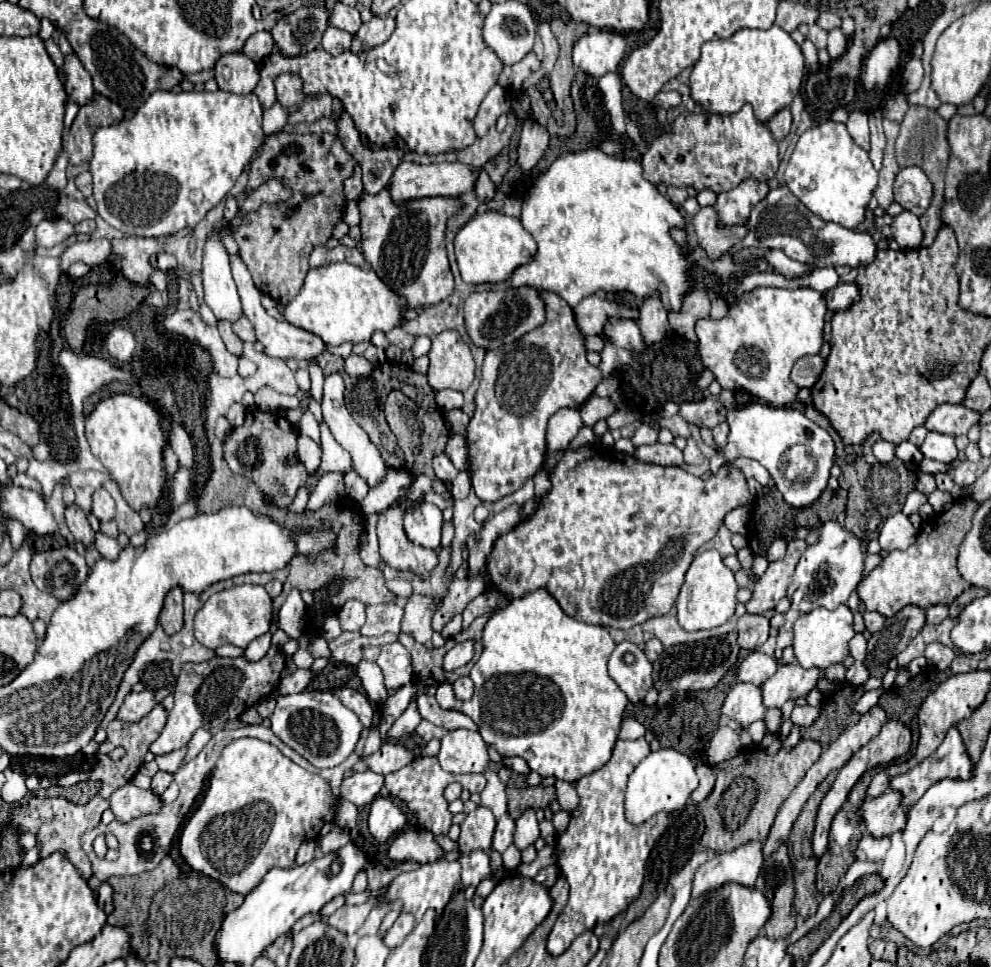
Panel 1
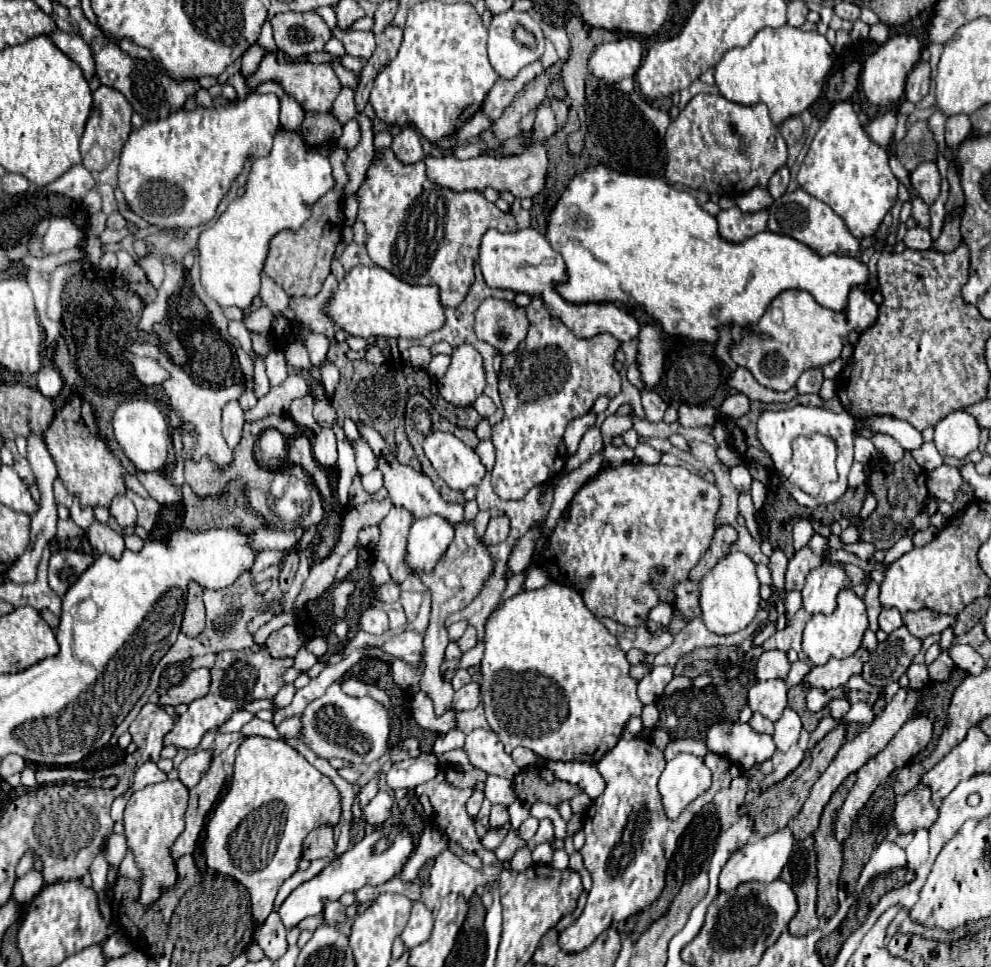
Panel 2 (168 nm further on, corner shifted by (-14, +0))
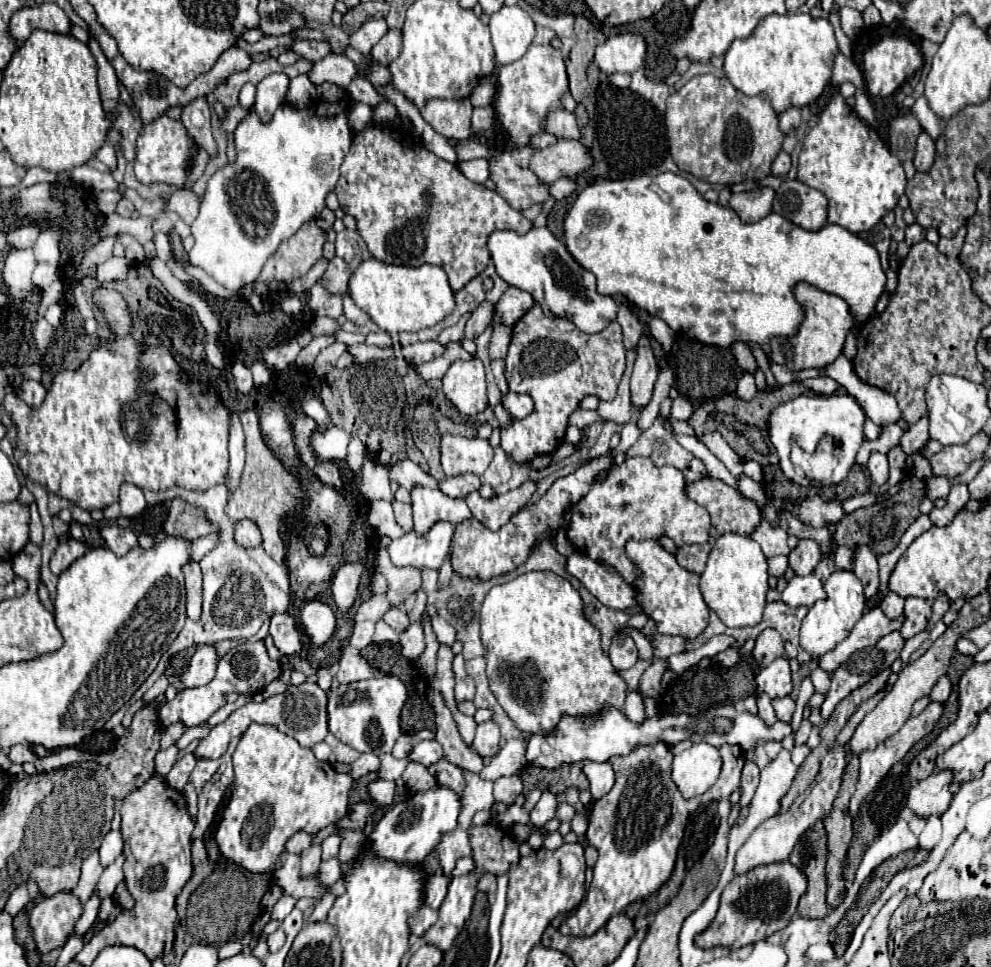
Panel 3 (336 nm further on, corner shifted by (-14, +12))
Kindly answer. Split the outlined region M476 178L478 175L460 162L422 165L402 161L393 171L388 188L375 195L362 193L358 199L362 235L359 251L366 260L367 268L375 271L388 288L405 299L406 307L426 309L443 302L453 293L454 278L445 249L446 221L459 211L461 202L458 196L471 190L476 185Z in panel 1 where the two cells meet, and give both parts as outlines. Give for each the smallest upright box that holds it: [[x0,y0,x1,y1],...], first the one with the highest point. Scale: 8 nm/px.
[[388,162,478,204],[358,188,461,309]]

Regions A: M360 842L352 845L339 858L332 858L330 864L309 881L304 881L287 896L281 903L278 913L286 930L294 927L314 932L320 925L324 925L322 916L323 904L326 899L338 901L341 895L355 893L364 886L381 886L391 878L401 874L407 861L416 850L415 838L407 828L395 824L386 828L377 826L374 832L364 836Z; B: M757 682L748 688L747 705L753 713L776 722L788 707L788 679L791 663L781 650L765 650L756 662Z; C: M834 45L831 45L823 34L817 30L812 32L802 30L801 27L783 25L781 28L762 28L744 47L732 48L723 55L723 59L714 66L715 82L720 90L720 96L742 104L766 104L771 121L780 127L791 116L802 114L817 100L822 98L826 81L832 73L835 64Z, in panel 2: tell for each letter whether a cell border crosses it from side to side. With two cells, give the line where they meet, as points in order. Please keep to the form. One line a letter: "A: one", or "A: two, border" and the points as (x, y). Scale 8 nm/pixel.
A: two, border (321, 914), (319, 913), (316, 916), (310, 915), (295, 926)
B: two, border (757, 680), (771, 678), (785, 680)
C: one

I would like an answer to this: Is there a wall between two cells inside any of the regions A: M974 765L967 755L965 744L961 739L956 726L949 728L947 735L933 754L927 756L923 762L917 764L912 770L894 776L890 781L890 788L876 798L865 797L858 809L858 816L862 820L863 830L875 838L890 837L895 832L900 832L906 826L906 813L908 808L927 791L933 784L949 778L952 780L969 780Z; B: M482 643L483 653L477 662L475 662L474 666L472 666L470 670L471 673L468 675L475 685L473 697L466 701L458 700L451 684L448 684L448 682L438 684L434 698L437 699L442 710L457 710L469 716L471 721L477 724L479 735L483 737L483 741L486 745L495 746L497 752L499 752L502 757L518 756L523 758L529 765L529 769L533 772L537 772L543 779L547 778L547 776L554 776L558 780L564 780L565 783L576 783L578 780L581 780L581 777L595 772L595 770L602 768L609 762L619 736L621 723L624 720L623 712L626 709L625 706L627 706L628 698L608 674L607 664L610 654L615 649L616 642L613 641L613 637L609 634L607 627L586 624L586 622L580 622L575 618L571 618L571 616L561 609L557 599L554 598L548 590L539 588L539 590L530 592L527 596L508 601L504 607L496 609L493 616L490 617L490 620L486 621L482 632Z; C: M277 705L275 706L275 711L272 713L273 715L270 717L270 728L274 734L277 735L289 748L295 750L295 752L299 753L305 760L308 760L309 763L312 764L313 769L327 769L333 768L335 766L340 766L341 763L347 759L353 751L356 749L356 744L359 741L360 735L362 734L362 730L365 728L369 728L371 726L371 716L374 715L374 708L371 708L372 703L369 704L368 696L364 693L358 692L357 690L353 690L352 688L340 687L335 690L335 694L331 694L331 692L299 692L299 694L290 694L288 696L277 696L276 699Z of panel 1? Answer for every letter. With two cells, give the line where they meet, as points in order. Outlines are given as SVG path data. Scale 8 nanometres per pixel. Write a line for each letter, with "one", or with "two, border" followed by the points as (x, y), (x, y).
A: two, border (890, 788), (900, 793), (899, 805), (906, 812)
B: one
C: two, border (335, 692), (337, 698), (356, 716), (364, 727)

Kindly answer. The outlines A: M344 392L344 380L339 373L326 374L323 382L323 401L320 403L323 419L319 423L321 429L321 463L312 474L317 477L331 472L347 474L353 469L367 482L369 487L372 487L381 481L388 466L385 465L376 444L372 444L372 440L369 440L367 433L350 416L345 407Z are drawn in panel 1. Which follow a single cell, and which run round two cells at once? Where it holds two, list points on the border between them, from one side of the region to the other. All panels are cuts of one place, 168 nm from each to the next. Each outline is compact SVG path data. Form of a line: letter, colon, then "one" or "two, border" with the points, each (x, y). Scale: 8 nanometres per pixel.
A: two, border (323, 420), (334, 439), (349, 454), (352, 459), (352, 468)

